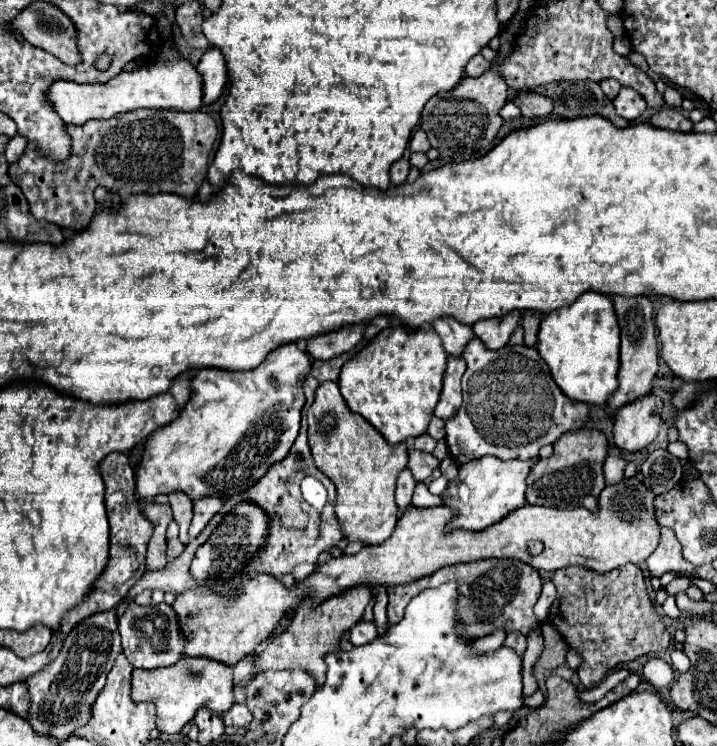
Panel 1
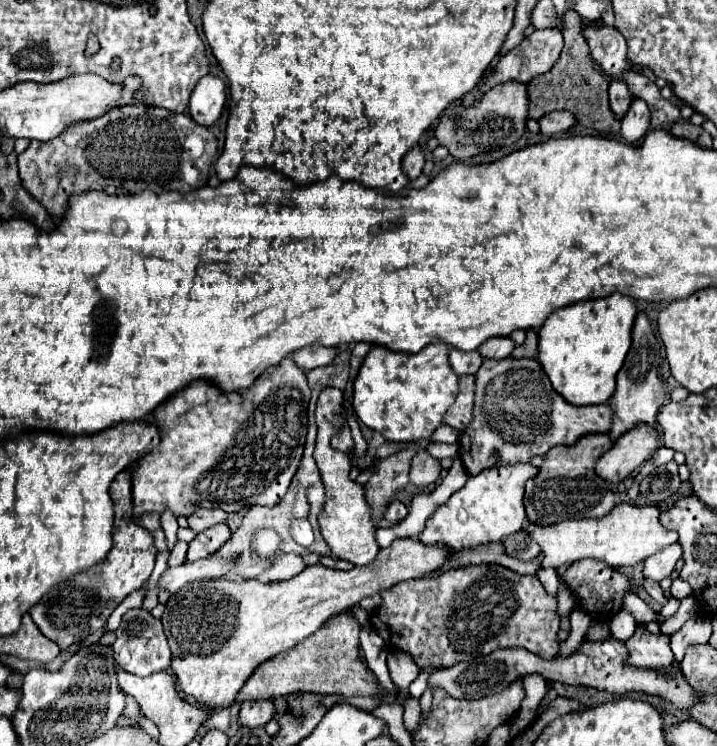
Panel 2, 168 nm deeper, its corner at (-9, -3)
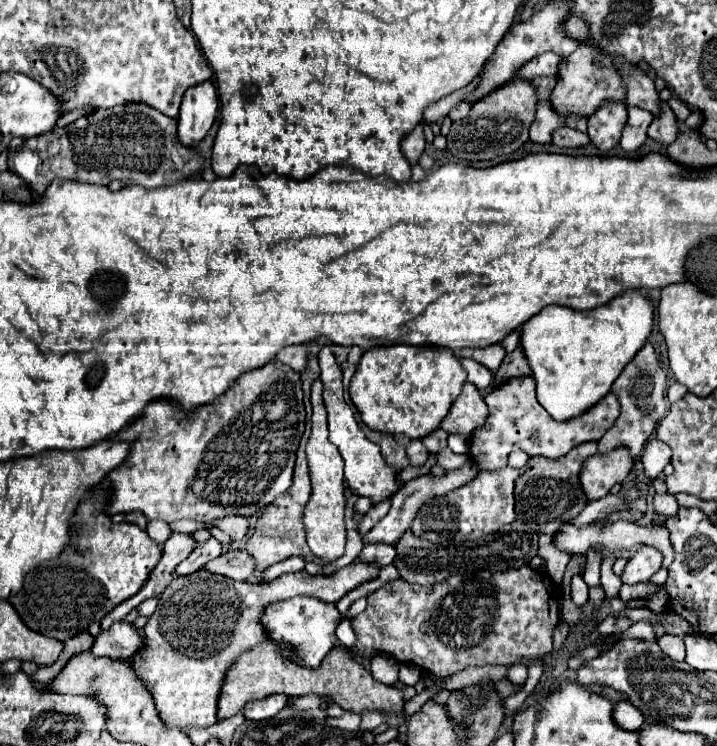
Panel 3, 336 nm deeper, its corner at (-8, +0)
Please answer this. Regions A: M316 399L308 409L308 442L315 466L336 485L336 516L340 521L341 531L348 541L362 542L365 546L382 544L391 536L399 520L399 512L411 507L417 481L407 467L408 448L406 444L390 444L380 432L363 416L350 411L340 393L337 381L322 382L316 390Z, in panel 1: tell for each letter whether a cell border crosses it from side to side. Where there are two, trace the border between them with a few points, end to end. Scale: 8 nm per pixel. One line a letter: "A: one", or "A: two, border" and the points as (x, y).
A: two, border (406, 466), (398, 474), (395, 483), (395, 502), (401, 510)

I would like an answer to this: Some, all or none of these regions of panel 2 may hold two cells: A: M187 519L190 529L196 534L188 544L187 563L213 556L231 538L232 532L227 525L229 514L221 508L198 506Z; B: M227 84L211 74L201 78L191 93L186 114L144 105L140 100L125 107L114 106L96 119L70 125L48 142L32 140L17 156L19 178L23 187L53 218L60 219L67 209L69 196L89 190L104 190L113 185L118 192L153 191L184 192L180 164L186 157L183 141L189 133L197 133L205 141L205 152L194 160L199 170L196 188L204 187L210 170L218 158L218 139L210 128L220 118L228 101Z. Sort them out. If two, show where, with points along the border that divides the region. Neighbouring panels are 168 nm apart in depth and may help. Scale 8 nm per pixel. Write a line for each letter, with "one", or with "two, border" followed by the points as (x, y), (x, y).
A: two, border (226, 524), (217, 523), (195, 533)
B: two, border (187, 112), (199, 124), (209, 128)

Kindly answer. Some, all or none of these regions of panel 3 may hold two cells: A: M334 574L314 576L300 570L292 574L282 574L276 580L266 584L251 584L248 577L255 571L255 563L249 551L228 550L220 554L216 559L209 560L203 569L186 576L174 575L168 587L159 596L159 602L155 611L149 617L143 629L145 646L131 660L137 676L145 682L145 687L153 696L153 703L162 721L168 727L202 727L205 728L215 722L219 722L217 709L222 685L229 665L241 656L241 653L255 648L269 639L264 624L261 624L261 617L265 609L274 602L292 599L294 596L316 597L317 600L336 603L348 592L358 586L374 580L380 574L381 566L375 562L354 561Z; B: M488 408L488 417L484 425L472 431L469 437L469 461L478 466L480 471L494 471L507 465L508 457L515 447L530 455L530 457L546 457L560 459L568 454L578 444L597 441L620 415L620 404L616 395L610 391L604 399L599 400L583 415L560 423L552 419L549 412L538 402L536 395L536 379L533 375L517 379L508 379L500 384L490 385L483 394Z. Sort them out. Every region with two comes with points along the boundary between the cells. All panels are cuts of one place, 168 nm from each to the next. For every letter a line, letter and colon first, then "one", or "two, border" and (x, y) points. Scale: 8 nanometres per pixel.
A: two, border (203, 569), (236, 580), (246, 581)
B: one

